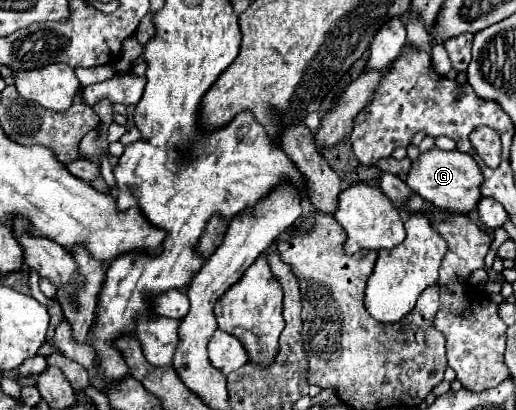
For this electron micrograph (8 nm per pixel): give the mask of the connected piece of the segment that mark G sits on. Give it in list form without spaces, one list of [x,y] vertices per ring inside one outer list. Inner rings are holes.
[[[438,147],[430,149],[426,153],[420,153],[420,157],[416,161],[412,161],[410,173],[406,177],[406,185],[414,193],[424,197],[438,209],[456,211],[456,213],[468,213],[478,205],[478,201],[482,197],[480,183],[482,183],[482,173],[470,153],[462,153],[458,149],[442,151]]]

